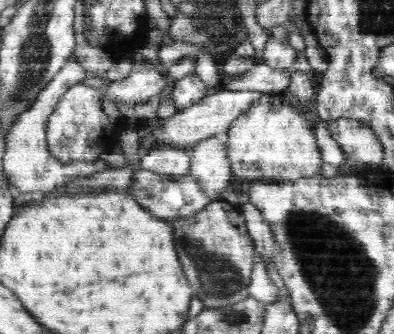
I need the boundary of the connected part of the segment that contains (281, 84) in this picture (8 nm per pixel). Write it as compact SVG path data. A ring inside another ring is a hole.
M262 60L244 74L222 81L220 89L228 91L254 90L263 94L281 94L289 88L290 80L294 74L296 74L294 67L292 70L274 70Z

